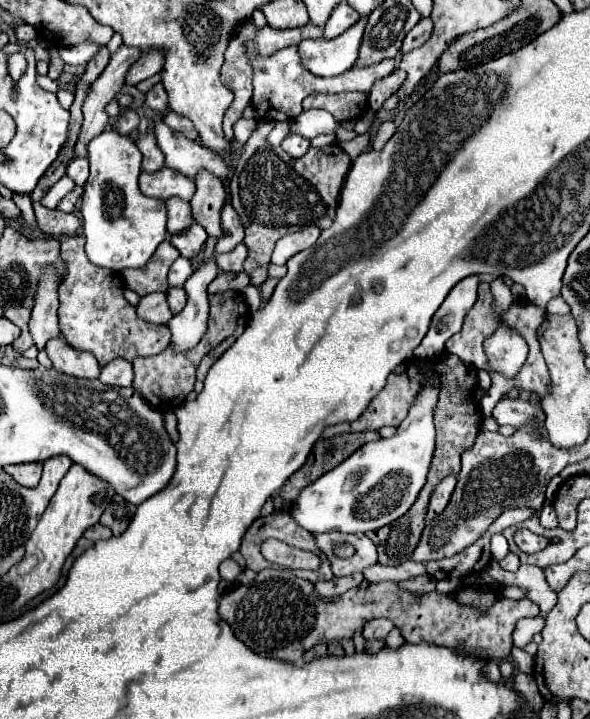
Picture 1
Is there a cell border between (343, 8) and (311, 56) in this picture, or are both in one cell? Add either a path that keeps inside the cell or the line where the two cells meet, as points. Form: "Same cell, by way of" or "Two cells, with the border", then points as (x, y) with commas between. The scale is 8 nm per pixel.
Two cells, with the border (324, 36), (326, 39), (339, 37), (344, 31), (355, 25), (361, 16)

